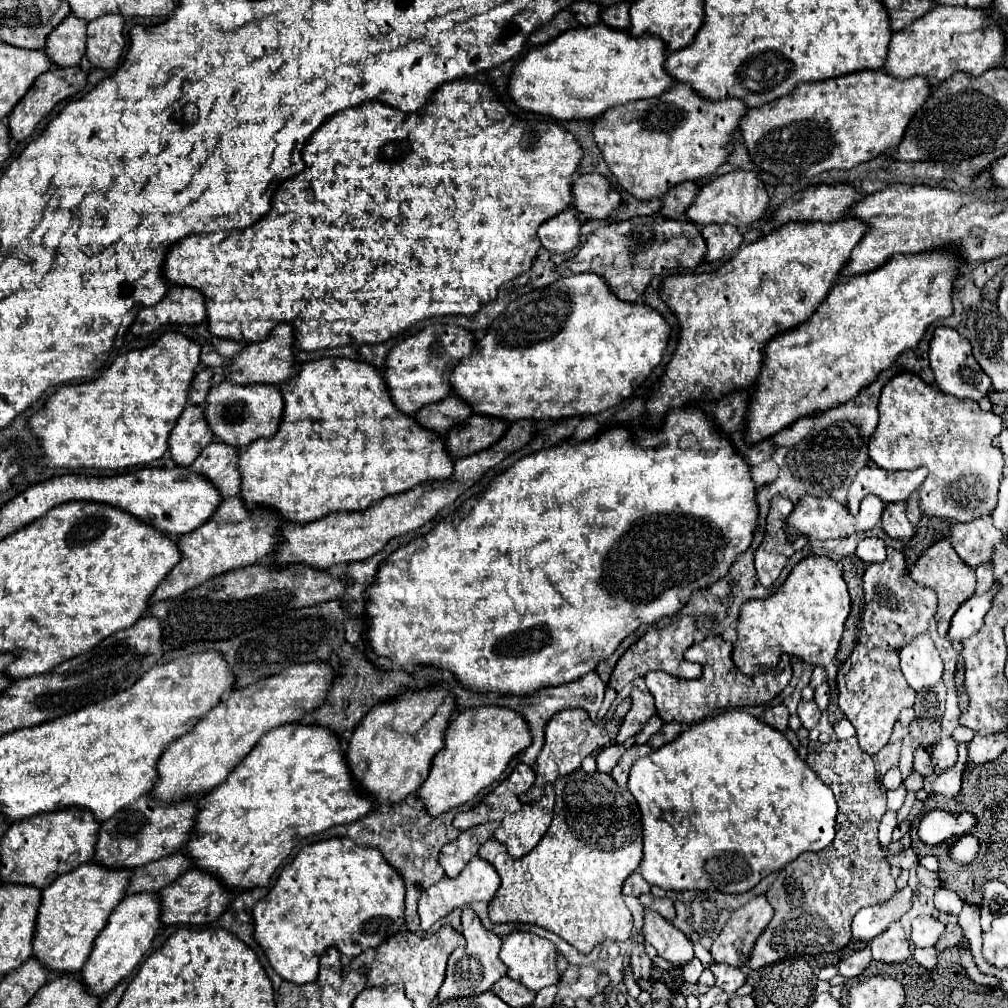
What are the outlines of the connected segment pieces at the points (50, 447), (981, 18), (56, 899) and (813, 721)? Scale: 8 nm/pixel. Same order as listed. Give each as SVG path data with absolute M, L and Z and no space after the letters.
M165 332L155 344L143 348L143 350L131 350L131 352L125 352L121 356L115 358L115 362L97 378L97 380L91 380L91 382L81 382L81 384L65 384L61 386L45 404L45 408L37 414L33 414L29 418L29 426L31 430L41 436L41 442L43 442L43 448L45 448L45 458L43 458L43 464L45 466L51 466L51 468L103 468L103 470L123 470L123 468L129 468L129 466L145 466L145 464L151 464L153 460L159 460L167 450L169 450L169 434L173 430L173 426L177 424L177 418L181 416L181 410L185 408L187 404L187 398L189 398L189 388L193 384L193 378L197 374L197 368L201 364L199 360L201 356L201 346L195 344L191 338L187 338L185 334L181 332Z
M935 6L929 14L907 26L905 30L893 32L889 44L889 56L883 66L897 78L927 76L947 80L957 70L981 76L983 72L999 66L1005 56L1005 32L999 22L991 16L989 8L967 8L967 6Z
M91 860L51 882L43 890L37 930L33 938L33 954L49 970L79 972L93 950L97 934L105 928L109 914L115 910L117 902L125 898L131 872L133 870L105 868L99 862Z
M801 700L799 702L799 708L797 708L797 716L799 716L803 728L811 730L811 728L817 726L817 722L821 718L821 712L819 712L819 708L817 708L817 704L813 700L811 702L803 702Z

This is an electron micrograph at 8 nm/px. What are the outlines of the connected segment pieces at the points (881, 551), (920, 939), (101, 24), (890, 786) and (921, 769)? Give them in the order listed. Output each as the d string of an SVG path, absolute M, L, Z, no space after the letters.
M863 538L857 546L857 556L871 564L871 562L885 562L885 542L881 538Z
M931 916L917 918L917 920L913 920L911 942L919 948L931 948L931 946L935 946L935 942L943 930L945 930L945 926Z
M105 14L87 26L87 52L85 56L95 68L115 68L119 64L125 40L125 18L121 14Z
M891 768L891 770L881 778L881 782L883 782L883 786L885 786L887 790L897 790L897 788L901 788L901 786L903 786L903 778L901 778L901 774L899 774L899 768Z
M915 748L913 752L913 758L915 758L915 772L919 772L921 776L929 776L933 774L933 764L931 764L931 756L923 750L923 748Z

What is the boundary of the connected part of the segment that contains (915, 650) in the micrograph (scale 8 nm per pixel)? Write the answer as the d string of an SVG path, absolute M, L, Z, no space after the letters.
M929 634L913 638L899 652L901 672L913 690L931 690L943 680L943 660Z

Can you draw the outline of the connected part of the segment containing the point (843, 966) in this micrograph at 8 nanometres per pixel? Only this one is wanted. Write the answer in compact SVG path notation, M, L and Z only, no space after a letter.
M865 946L863 950L853 952L845 960L841 960L837 968L839 968L839 974L843 974L845 978L855 978L869 966L869 962L871 962L871 950L869 946Z

